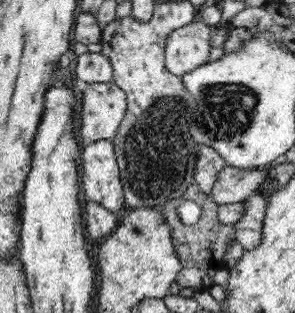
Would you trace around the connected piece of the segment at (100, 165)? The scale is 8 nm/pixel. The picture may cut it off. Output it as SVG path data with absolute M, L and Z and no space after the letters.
M108 139L85 143L80 160L80 181L87 202L99 203L112 213L122 214L125 211L124 190L114 150Z

